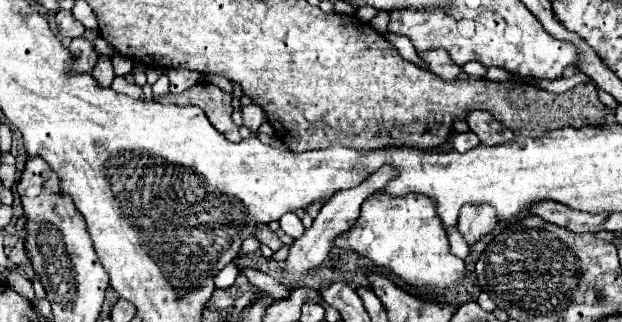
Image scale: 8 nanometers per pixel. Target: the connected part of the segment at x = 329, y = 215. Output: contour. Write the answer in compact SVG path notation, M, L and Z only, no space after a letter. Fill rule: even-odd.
M382 167L380 171L376 171L374 175L370 175L370 179L366 179L364 183L360 183L358 187L352 187L352 189L344 189L344 191L338 191L336 195L332 195L332 199L328 203L324 203L324 207L320 209L318 217L314 219L314 225L310 229L306 229L306 233L296 239L290 247L290 253L288 253L288 259L286 259L286 267L280 271L280 277L282 277L282 285L288 289L288 291L294 291L298 285L300 285L300 279L306 277L312 269L316 269L318 265L322 265L322 261L326 259L326 255L330 253L332 249L332 239L344 231L348 231L358 215L360 215L360 205L372 195L376 193L378 189L382 189L386 185L388 179L392 179L392 167Z

